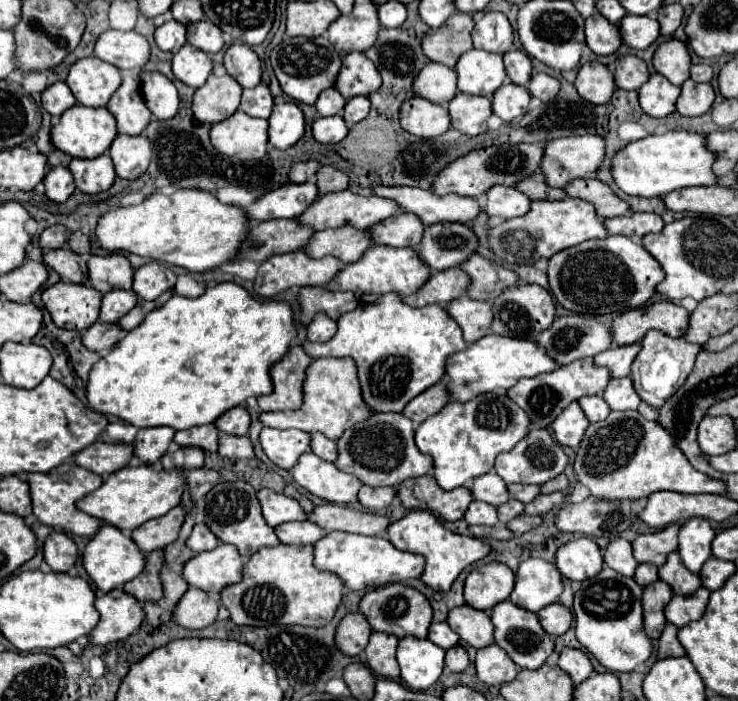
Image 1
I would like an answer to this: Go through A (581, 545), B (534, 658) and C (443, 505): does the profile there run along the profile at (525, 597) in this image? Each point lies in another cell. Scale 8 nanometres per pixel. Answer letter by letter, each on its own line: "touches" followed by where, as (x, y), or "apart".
A: touches (558, 569)
B: touches (522, 606)
C: apart

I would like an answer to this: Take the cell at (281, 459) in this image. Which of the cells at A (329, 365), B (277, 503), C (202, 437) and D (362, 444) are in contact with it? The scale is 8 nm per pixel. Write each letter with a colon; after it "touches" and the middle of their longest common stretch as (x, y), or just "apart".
A: touches (287, 429)
B: apart
C: apart
D: apart

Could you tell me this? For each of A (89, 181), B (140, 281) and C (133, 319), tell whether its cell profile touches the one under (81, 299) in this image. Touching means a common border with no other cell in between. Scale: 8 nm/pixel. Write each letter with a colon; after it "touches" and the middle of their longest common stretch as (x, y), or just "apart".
A: apart
B: apart
C: apart

